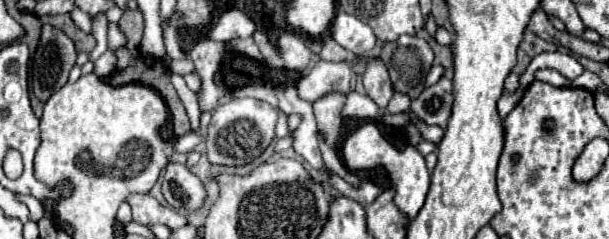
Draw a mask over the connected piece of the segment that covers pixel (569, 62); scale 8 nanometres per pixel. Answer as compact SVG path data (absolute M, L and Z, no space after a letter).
M541 53L537 57L531 59L531 63L527 65L527 69L519 75L519 87L529 87L533 83L533 75L537 69L557 69L561 75L565 75L567 79L575 79L583 73L583 67L579 65L579 61L575 57L571 57L569 53Z

